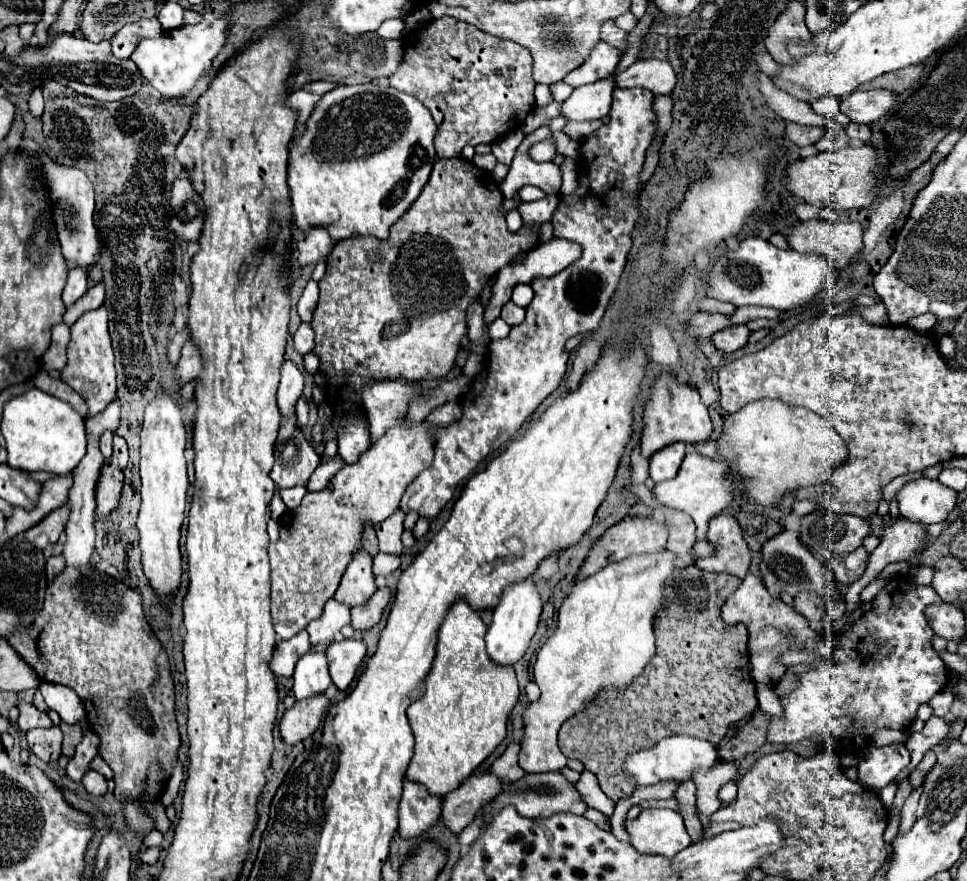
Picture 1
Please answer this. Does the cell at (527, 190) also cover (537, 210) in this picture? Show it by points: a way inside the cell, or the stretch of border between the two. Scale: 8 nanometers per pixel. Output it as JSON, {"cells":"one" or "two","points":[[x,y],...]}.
{"cells":"two","points":[[520,202],[531,203],[532,201],[539,201],[540,199],[543,199],[547,194]]}

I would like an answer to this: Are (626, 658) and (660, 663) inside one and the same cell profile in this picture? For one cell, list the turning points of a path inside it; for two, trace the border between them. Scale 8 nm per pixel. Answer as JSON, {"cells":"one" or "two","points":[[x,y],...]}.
{"cells":"two","points":[[592,701],[604,689],[623,689],[627,687],[632,682],[632,679],[644,670],[644,667],[655,653],[656,636],[654,621],[665,609]]}

